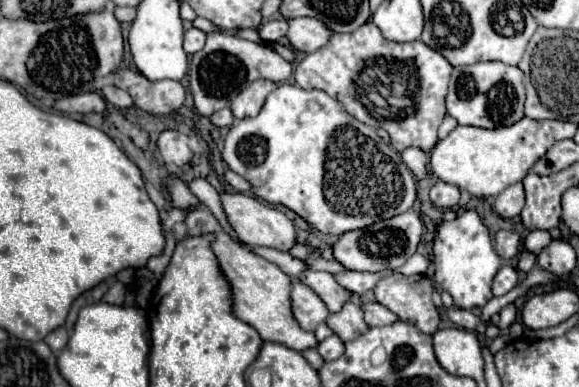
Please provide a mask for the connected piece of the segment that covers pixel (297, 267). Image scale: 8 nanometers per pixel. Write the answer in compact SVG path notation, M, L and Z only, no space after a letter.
M249 248L249 250L257 252L259 256L267 258L269 262L277 264L277 266L279 266L285 274L289 274L291 278L295 278L295 276L299 276L299 272L307 270L307 266L305 266L303 262L299 262L299 260L297 260L297 258L293 258L291 254L281 252L281 250L277 250L277 248Z

